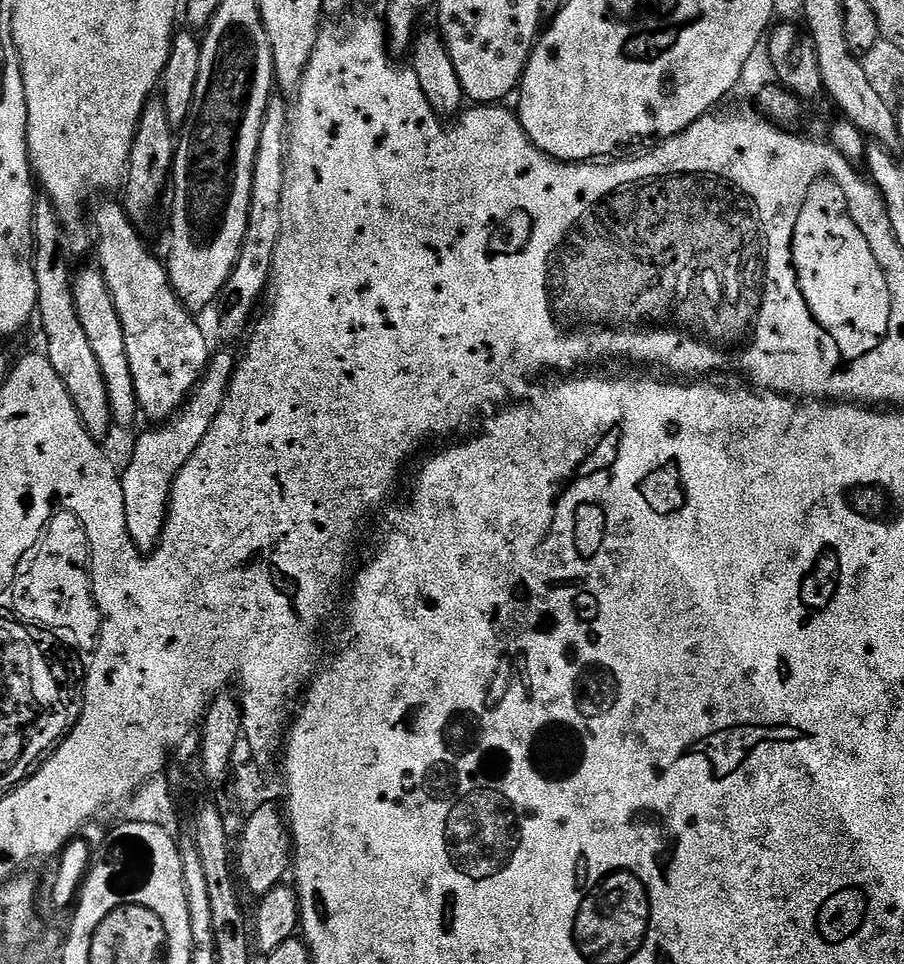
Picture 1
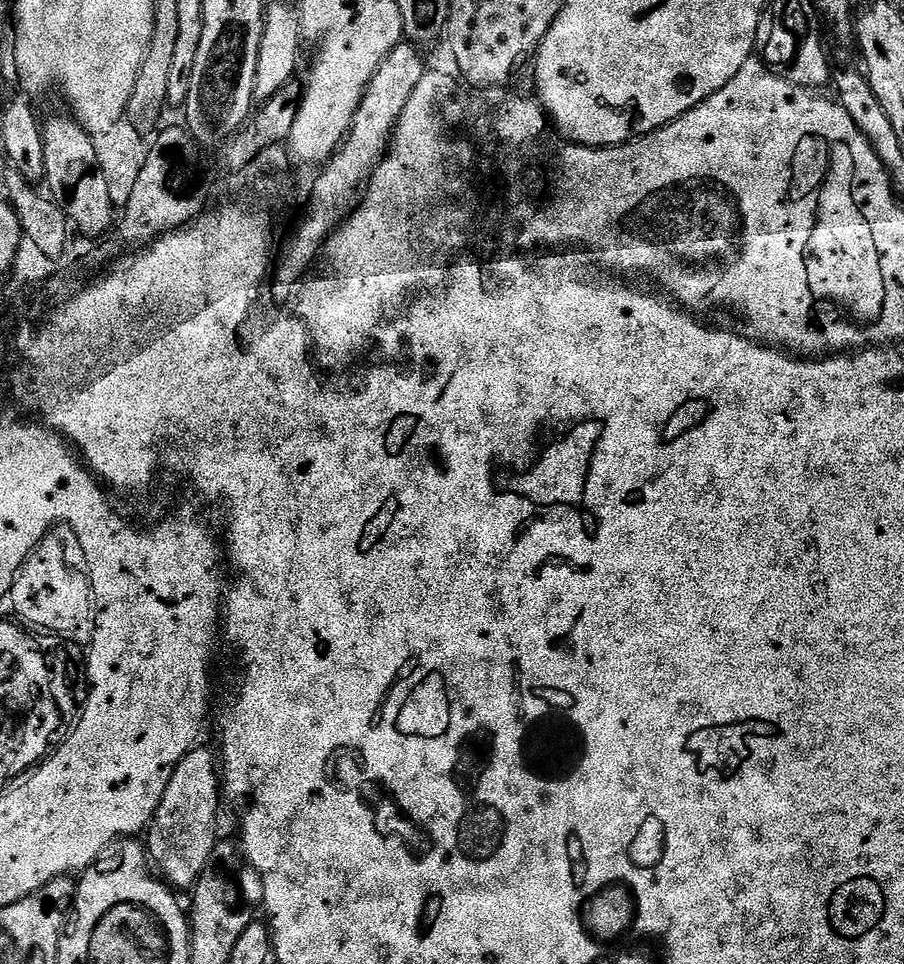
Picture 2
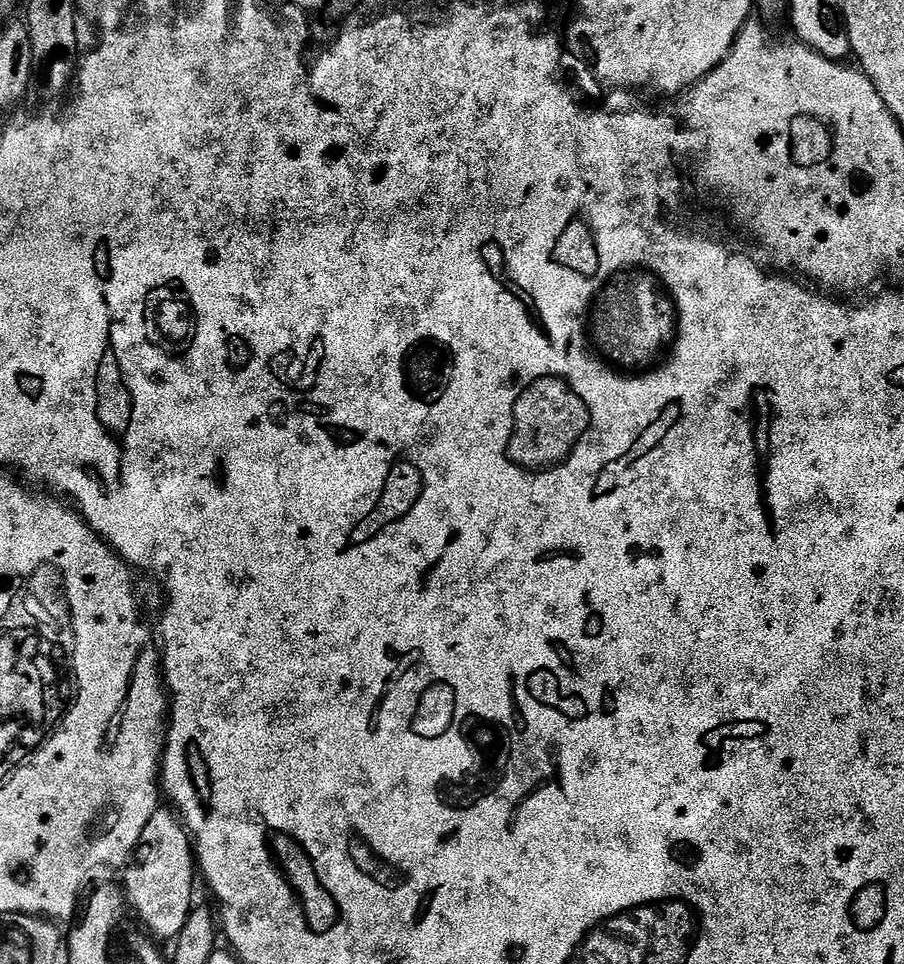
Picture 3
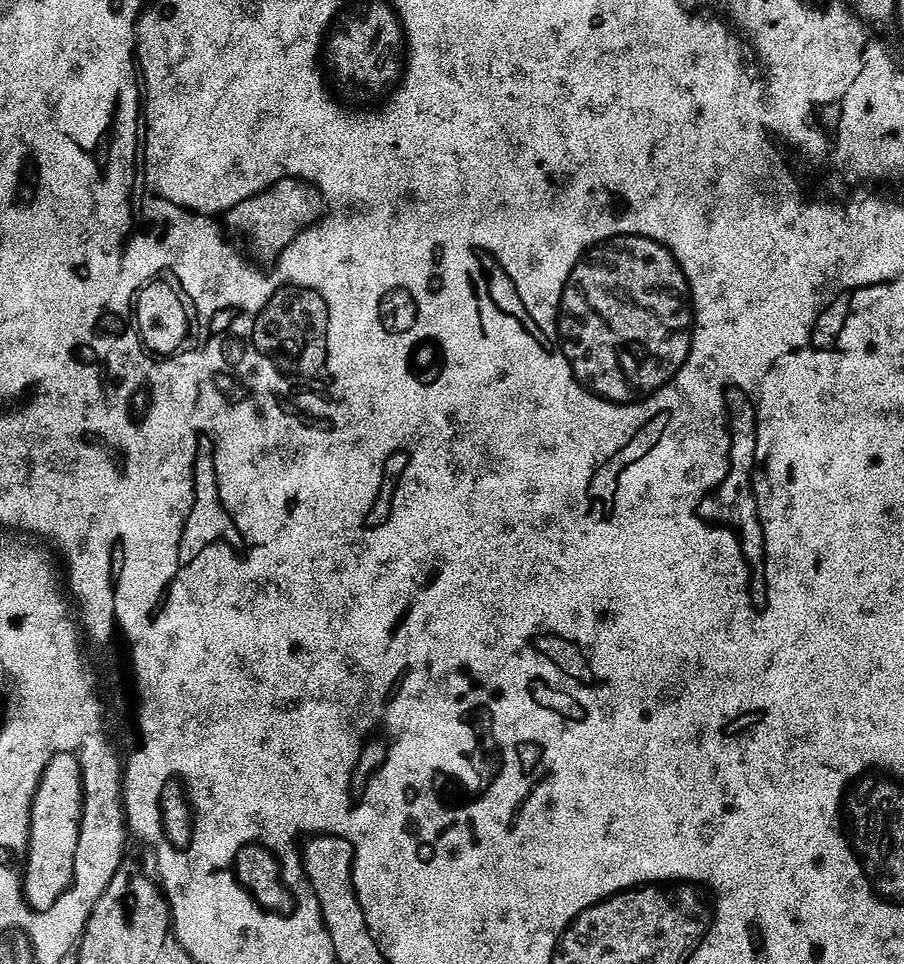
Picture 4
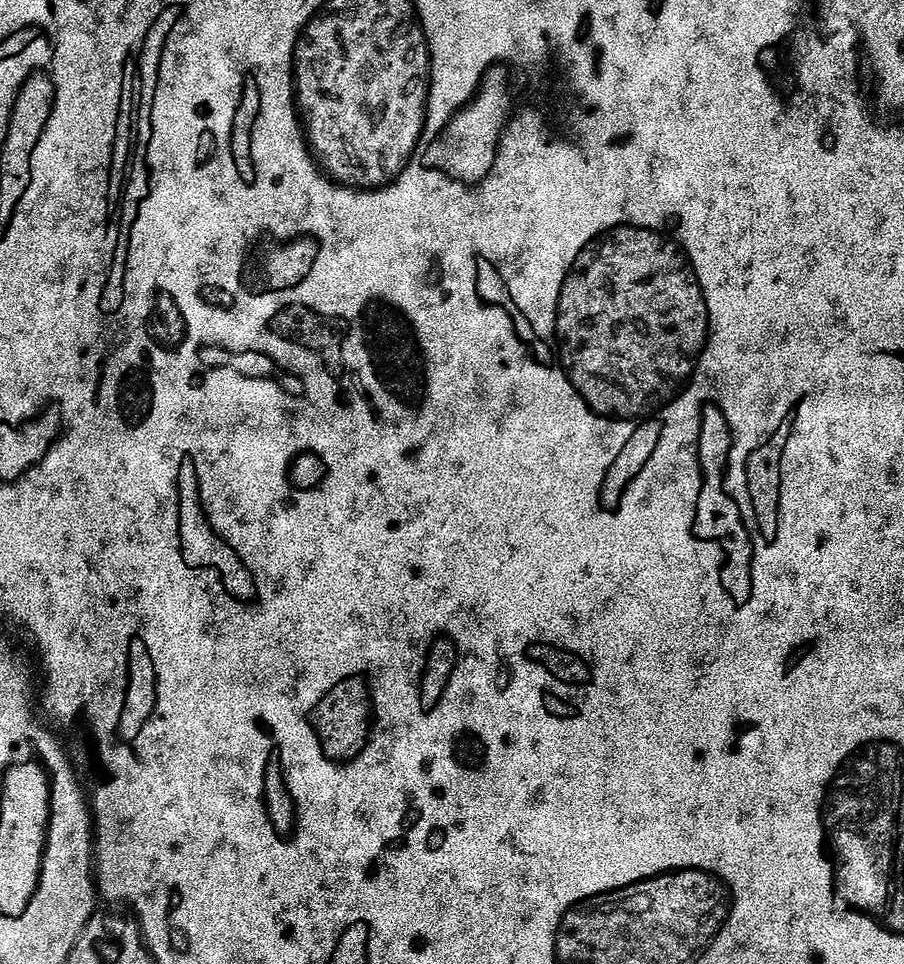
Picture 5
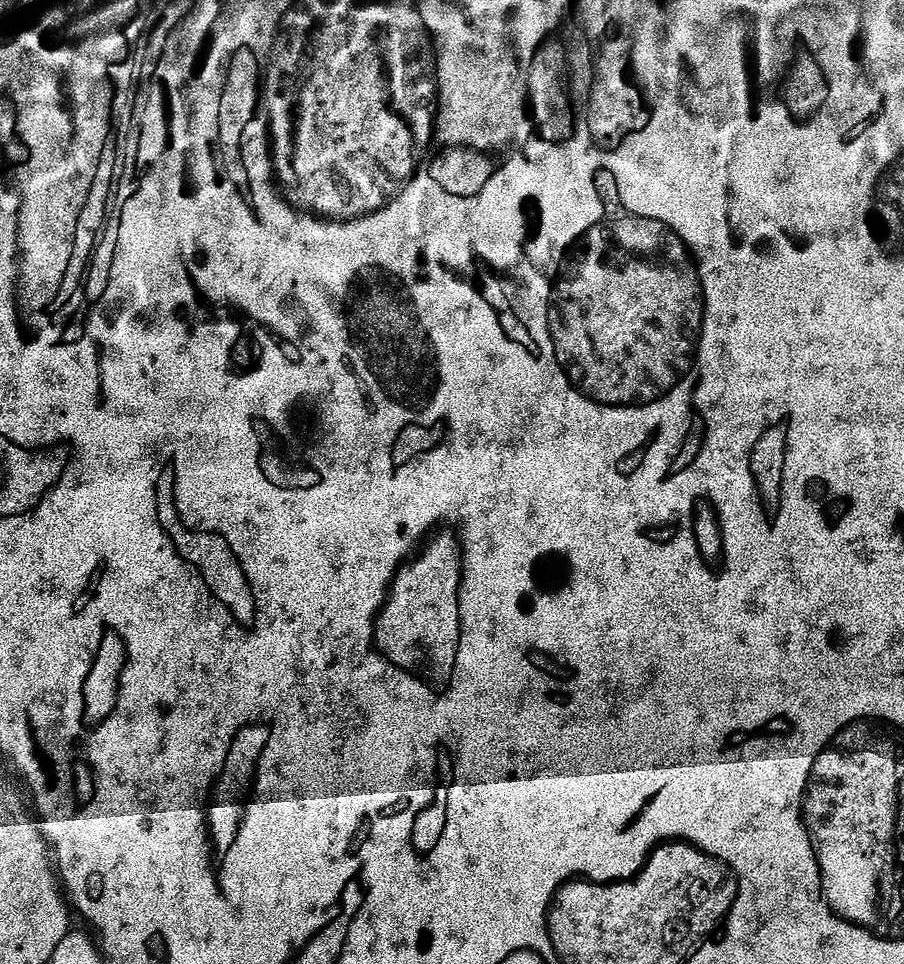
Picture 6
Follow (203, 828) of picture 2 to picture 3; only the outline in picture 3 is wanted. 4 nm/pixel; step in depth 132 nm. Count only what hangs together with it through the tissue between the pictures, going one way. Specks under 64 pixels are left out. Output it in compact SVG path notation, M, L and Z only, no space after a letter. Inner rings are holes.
M171 807L157 808L154 818L146 822L146 830L142 830L142 838L122 875L126 904L134 913L135 919L157 941L175 941L182 926L186 926L188 915L194 907L192 891L196 888L196 880L198 884L198 865L194 841L188 835L179 815Z

